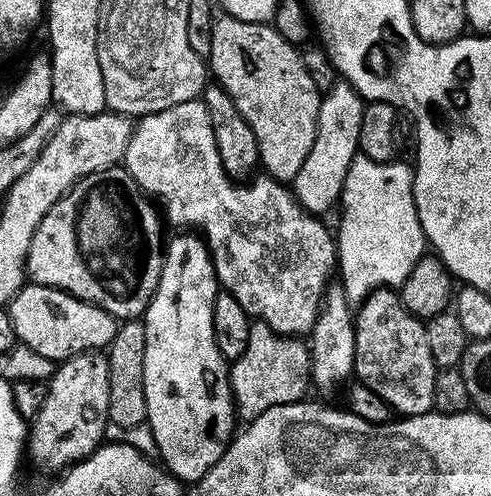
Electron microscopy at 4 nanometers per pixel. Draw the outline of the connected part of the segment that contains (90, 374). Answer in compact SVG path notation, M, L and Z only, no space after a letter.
M87 353L71 359L61 360L57 364L54 376L48 380L46 400L40 413L28 427L28 459L42 471L61 473L74 466L94 451L97 451L104 439L108 426L108 361L105 354Z

